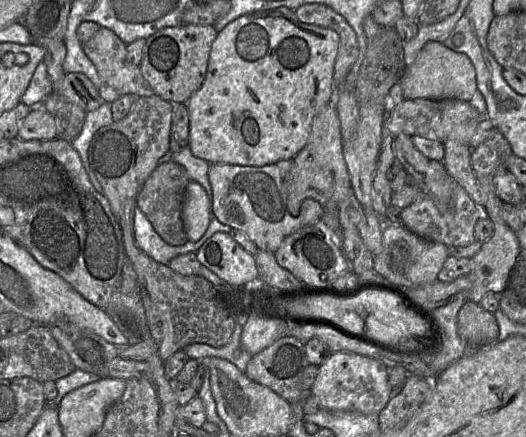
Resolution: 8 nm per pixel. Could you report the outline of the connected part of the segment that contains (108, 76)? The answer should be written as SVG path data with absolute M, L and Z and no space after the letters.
M101 26L88 41L82 44L84 53L95 66L100 78L99 94L103 102L111 103L125 94L138 96L155 94L144 79L139 65L126 62L126 45L112 30L104 26Z

